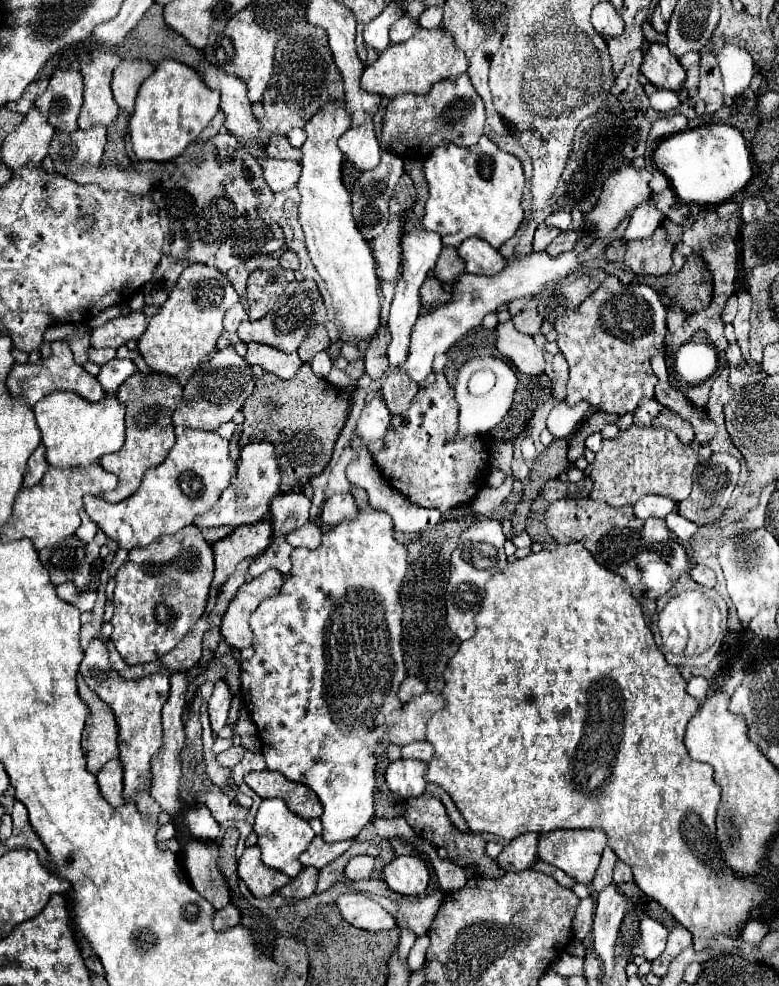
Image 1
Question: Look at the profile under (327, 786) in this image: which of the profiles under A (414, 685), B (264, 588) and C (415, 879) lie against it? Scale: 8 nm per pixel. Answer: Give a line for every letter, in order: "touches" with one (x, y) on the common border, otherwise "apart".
A: touches (398, 690)
B: touches (255, 609)
C: apart

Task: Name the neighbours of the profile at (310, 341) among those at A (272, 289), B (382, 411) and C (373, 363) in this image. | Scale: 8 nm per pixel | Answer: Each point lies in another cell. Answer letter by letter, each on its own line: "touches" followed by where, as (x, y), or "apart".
A: apart
B: apart
C: apart

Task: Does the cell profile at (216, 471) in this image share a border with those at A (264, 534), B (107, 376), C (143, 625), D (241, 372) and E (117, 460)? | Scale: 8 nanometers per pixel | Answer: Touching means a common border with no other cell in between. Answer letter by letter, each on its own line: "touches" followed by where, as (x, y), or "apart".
A: apart
B: apart
C: touches (160, 536)
D: touches (196, 428)
E: touches (143, 475)

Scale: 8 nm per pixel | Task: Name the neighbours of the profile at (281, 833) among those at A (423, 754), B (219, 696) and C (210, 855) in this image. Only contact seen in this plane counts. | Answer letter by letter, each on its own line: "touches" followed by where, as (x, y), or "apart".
A: apart
B: apart
C: apart

